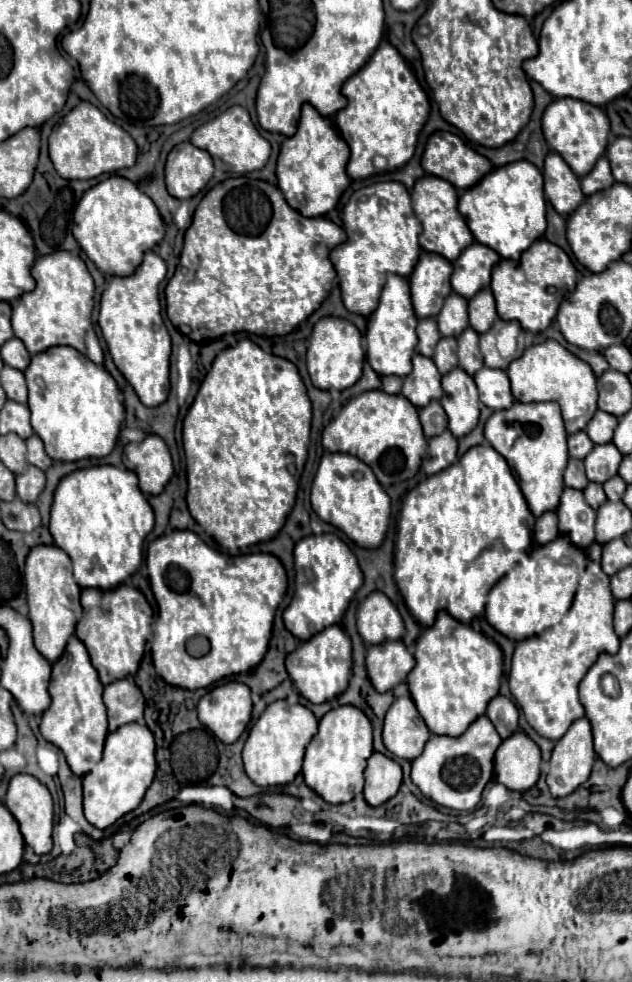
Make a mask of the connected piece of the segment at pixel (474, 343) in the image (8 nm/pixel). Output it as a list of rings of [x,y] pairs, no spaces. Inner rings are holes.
[[[469,327],[463,331],[463,337],[459,337],[457,343],[459,343],[459,367],[473,377],[483,367],[483,355],[479,351],[479,333],[475,333]]]

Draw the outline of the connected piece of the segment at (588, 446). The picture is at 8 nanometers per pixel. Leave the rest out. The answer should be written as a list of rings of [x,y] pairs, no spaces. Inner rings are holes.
[[[585,431],[571,435],[567,439],[567,445],[569,445],[569,457],[573,457],[573,459],[585,459],[593,449],[593,441],[587,437]]]

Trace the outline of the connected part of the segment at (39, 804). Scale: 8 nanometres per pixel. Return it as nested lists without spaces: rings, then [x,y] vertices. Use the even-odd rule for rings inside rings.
[[[21,773],[21,775],[15,775],[11,779],[3,803],[11,811],[11,815],[17,819],[25,843],[37,855],[49,853],[51,847],[53,847],[53,843],[51,843],[51,831],[53,831],[53,799],[51,799],[49,789],[41,781],[35,781],[35,777],[27,777],[27,775]]]

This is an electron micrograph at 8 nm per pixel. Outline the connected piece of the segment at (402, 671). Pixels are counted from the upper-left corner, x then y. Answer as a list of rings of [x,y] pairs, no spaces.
[[[385,641],[367,649],[367,673],[375,691],[385,693],[403,683],[409,671],[415,667],[413,655],[403,641]]]

